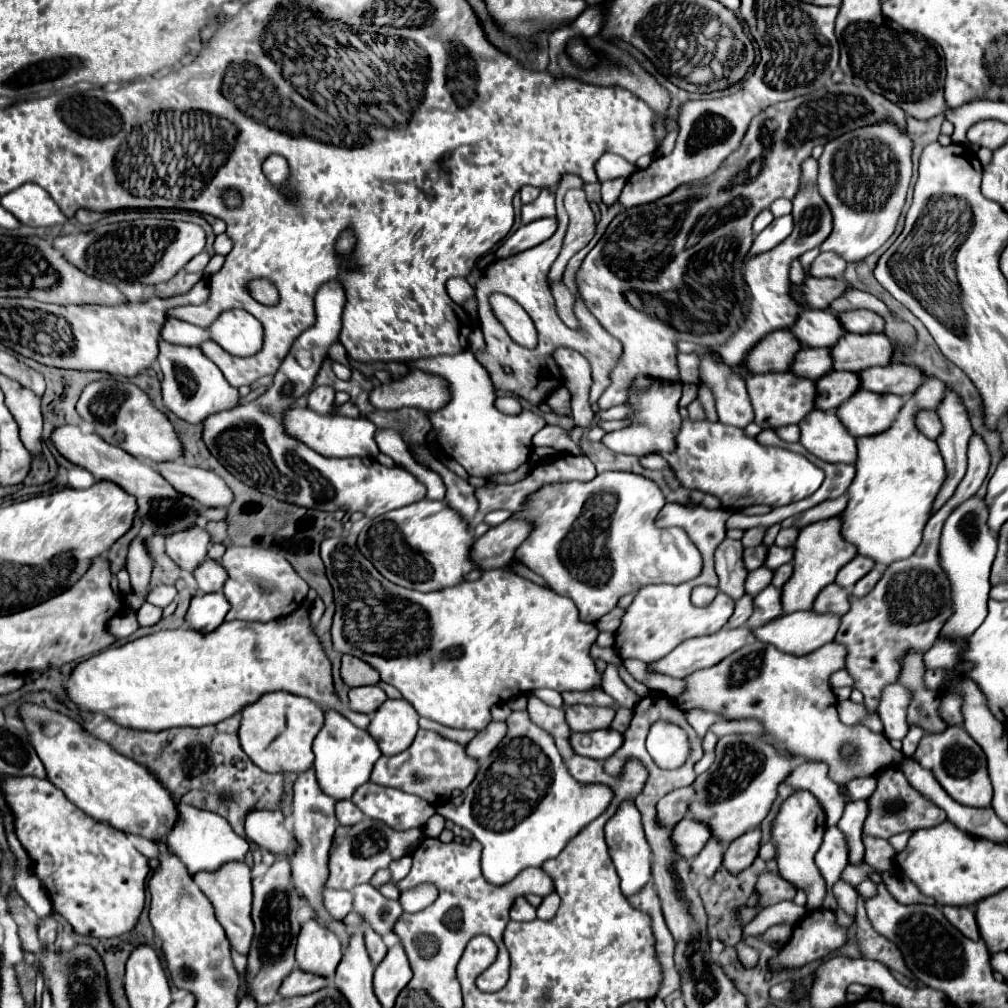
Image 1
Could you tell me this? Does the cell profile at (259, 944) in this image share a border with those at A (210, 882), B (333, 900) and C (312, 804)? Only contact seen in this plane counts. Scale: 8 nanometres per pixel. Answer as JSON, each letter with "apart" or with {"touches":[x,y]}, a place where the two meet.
{"A":{"touches":[251,915]},"B":"apart","C":{"touches":[292,881]}}

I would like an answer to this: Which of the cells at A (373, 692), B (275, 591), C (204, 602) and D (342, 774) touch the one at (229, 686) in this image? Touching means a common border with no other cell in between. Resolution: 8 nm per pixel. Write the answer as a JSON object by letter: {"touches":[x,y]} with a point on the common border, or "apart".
{"A":{"touches":[358,711]},"B":{"touches":[264,621]},"C":{"touches":[202,631]},"D":{"touches":[346,718]}}

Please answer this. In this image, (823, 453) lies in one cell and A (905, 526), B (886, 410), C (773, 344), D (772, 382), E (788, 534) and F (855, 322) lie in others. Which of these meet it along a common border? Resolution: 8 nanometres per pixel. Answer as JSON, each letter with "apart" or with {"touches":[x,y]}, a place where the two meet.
{"A":{"touches":[857,451]},"B":{"touches":[844,425]},"C":"apart","D":{"touches":[806,415]},"E":"apart","F":"apart"}

